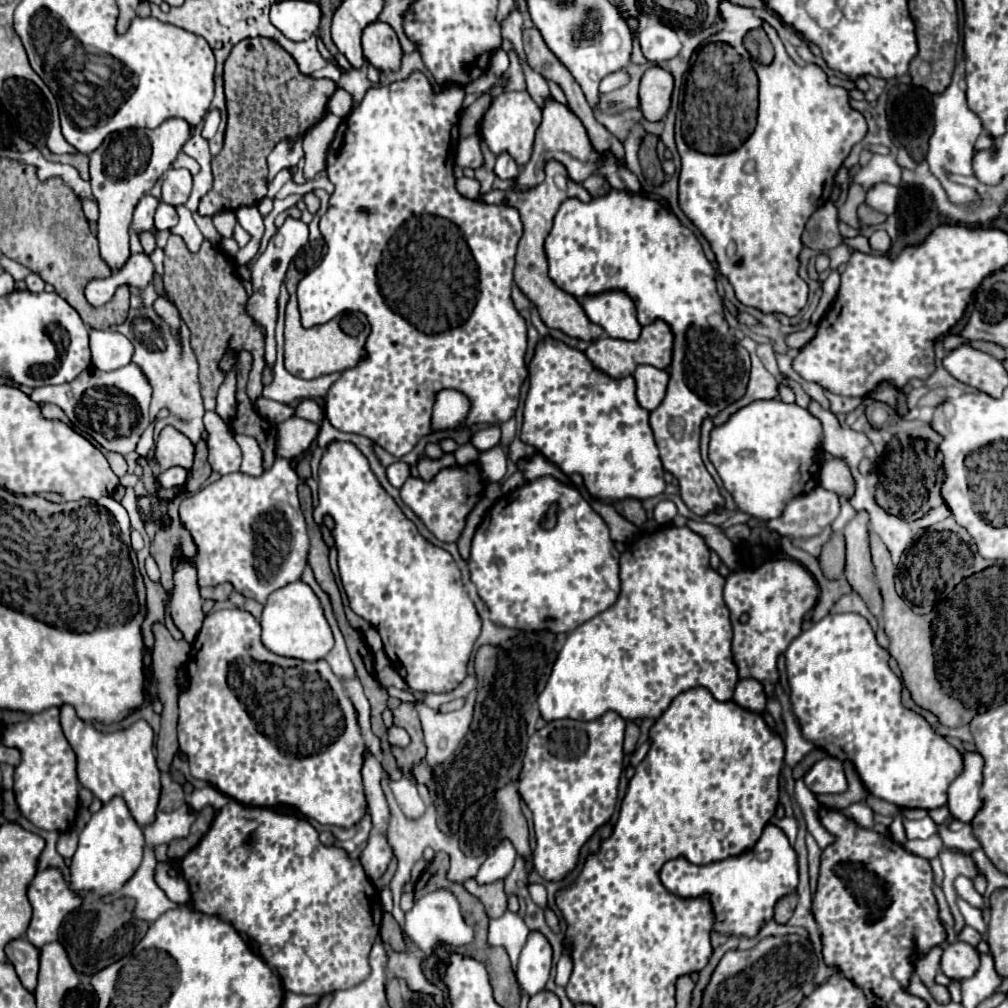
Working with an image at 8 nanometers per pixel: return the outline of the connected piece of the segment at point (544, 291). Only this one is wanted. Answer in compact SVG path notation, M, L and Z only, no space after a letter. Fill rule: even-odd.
M551 159L545 165L545 181L543 183L539 183L531 189L525 189L525 191L523 189L491 191L487 195L481 195L479 199L485 201L485 203L499 203L499 205L507 203L509 207L515 207L519 211L525 231L523 231L523 237L521 237L521 243L519 243L519 249L517 249L515 283L531 299L531 303L539 309L539 315L545 321L545 325L553 327L553 329L561 329L569 337L577 337L577 339L583 339L583 341L595 341L599 335L603 335L603 329L599 325L591 323L589 317L585 315L581 303L573 295L569 295L567 291L559 289L553 283L553 279L547 275L547 255L545 255L543 243L545 243L545 237L549 235L549 231L553 227L553 217L555 217L559 205L567 199L568 195L581 199L584 203L592 200L591 195L585 191L583 185L578 183L575 185L575 181L569 180L564 165L559 161L555 161L555 159ZM559 179L562 179L561 184L559 184Z

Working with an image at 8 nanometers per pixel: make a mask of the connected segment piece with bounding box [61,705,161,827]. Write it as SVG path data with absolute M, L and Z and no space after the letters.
M71 705L61 707L63 733L77 755L77 777L81 787L89 789L101 803L109 803L119 795L125 799L133 819L147 827L155 821L155 811L161 793L159 769L153 755L153 731L145 721L133 723L129 729L115 733L101 733L93 725L83 723Z

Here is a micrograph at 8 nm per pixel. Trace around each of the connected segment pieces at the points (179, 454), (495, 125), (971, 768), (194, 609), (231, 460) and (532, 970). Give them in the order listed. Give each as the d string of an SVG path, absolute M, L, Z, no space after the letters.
M165 427L159 433L155 443L155 461L159 471L167 471L169 467L181 466L191 469L195 457L195 446L183 433L175 431L175 427Z
M509 91L499 95L491 107L487 109L487 113L483 115L481 121L481 137L483 141L489 145L489 149L499 155L499 153L509 153L515 163L519 167L523 167L529 157L531 157L531 149L533 149L533 137L535 131L541 123L541 109L537 107L537 103L529 97L527 91Z
M977 751L963 755L965 769L949 787L949 811L955 819L969 823L981 807L981 771L983 757Z
M179 561L173 569L173 591L171 591L171 609L173 609L173 623L183 631L185 641L193 643L201 623L201 595L197 585L197 571L195 565L189 561Z
M207 411L205 429L209 433L207 445L209 445L209 461L213 471L221 475L239 471L242 453L233 439L233 433L229 431L229 425L215 411Z
M531 931L527 943L519 955L517 979L527 995L535 995L545 989L551 973L553 949L541 931Z

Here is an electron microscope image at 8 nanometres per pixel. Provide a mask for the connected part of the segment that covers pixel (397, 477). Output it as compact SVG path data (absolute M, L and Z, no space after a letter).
M395 461L393 465L387 467L387 479L389 479L389 483L391 483L393 487L401 487L401 485L407 481L409 475L411 475L411 469L409 469L409 465L403 463L403 461Z

